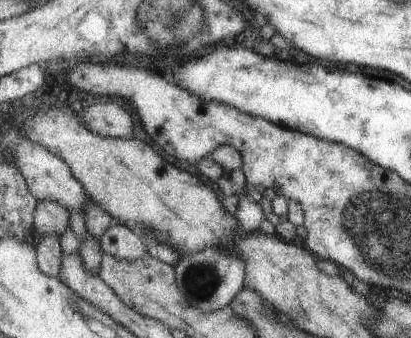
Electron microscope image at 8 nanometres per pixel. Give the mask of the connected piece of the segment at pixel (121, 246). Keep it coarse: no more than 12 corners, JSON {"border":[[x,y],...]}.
{"border":[[115,223],[102,236],[103,253],[120,259],[150,257],[141,234]]}

